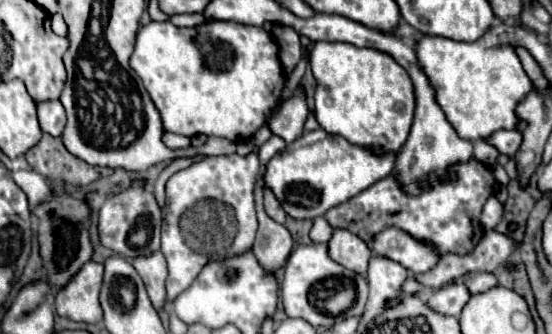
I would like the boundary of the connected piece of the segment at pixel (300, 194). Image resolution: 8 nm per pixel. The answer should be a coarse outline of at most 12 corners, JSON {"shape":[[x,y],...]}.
{"shape":[[323,129],[269,161],[265,187],[315,219],[395,167]]}

